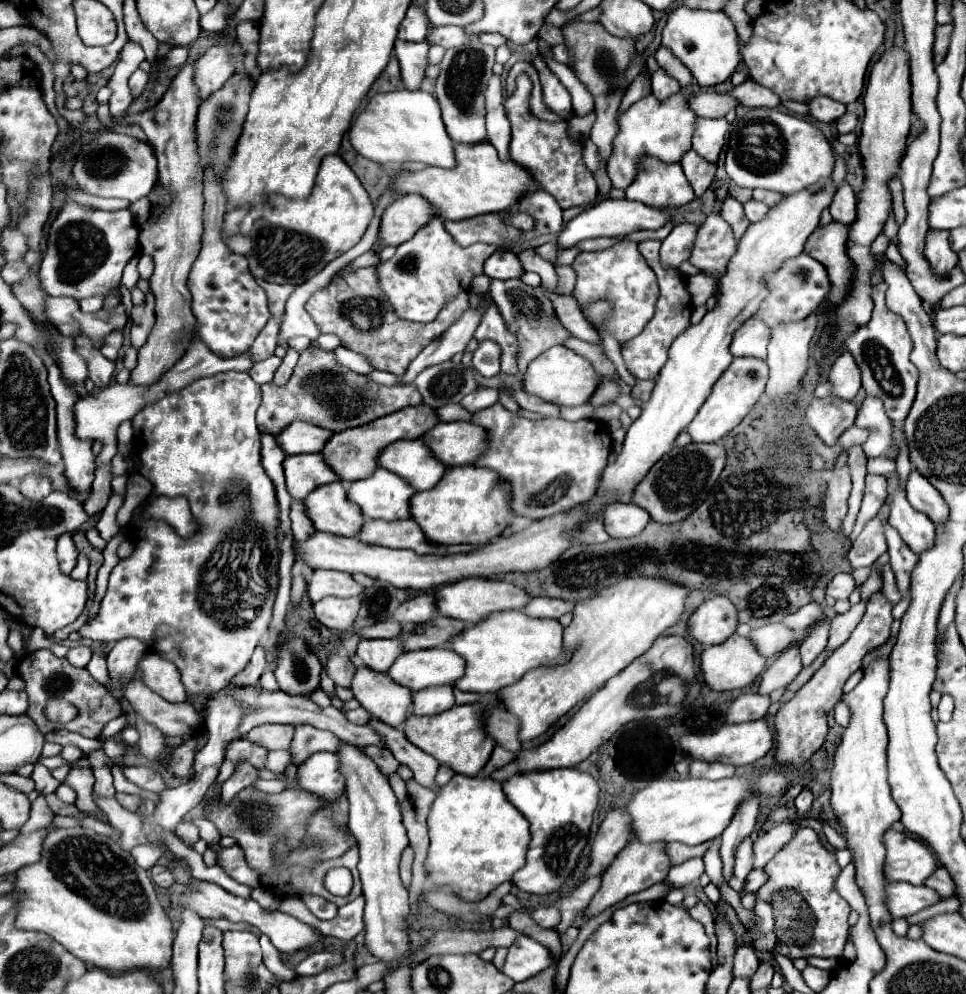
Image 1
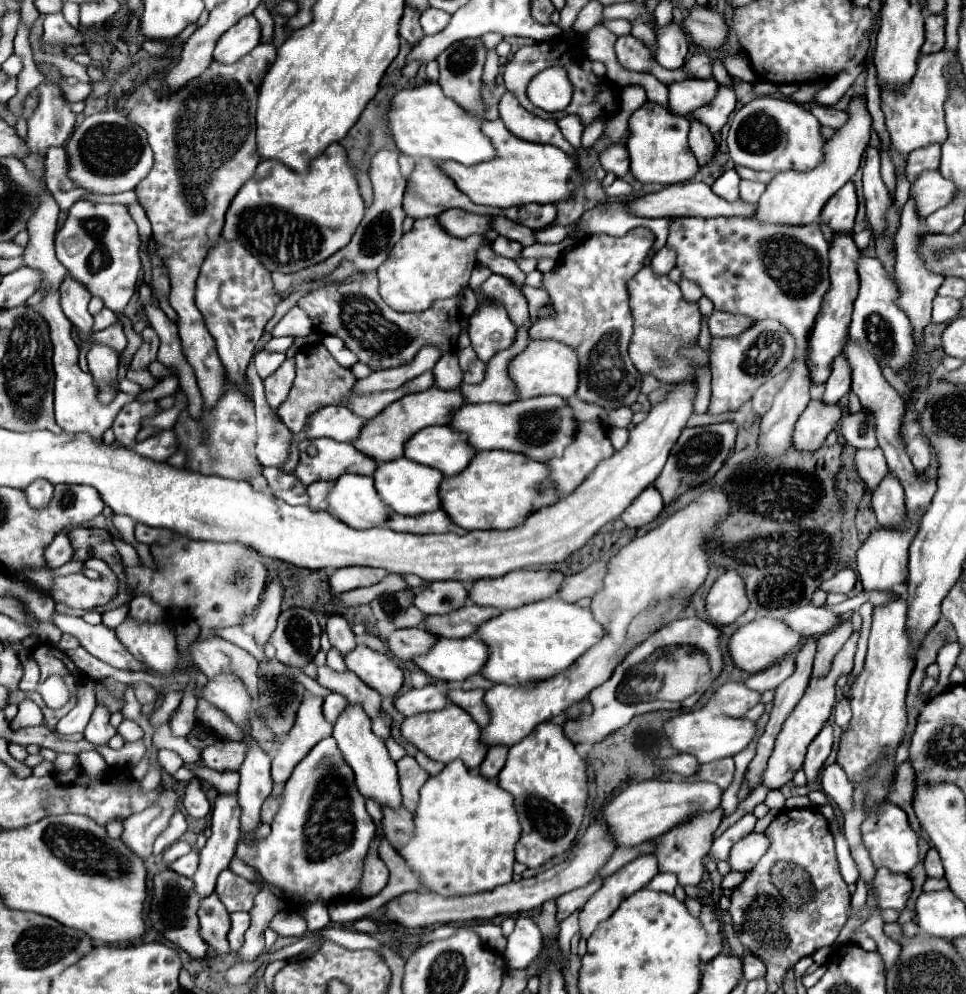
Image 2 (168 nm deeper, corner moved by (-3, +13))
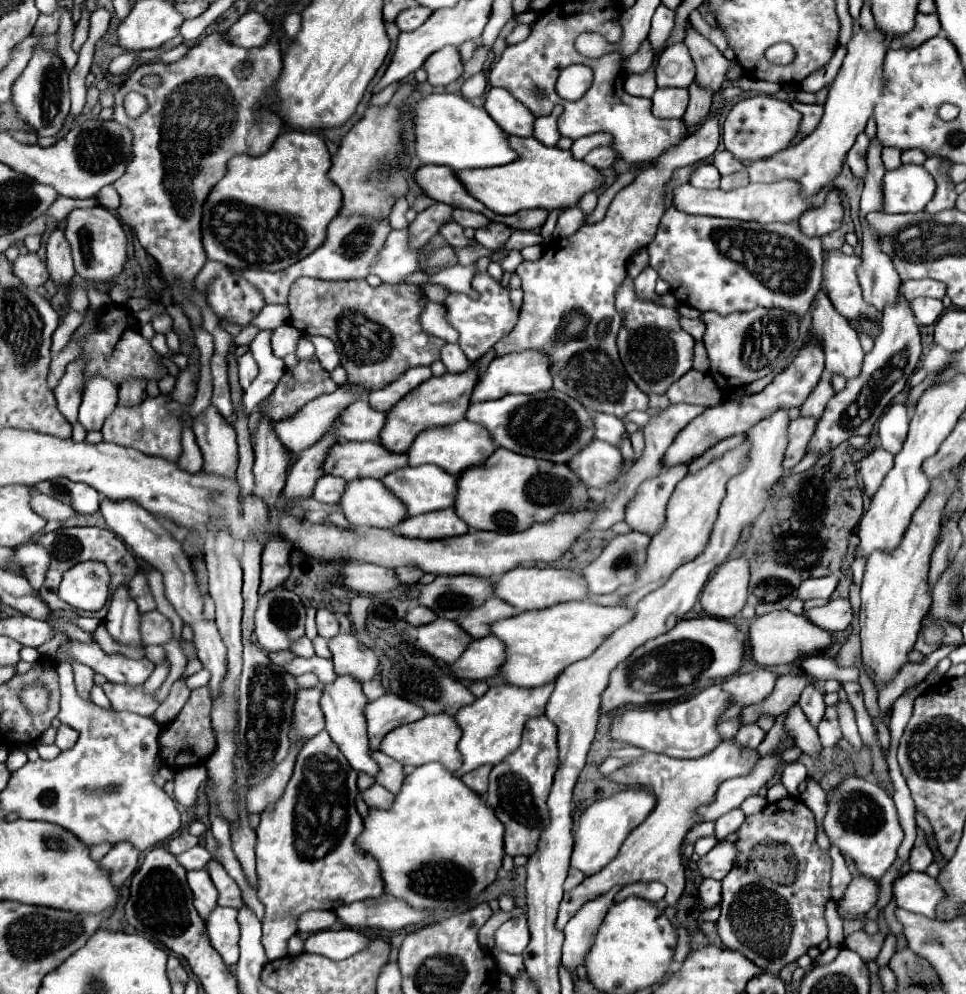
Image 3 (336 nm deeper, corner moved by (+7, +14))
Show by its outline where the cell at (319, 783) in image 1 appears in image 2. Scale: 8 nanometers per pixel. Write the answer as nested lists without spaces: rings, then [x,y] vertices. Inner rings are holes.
[[[325,738],[295,766],[291,778],[283,790],[281,808],[271,824],[271,834],[259,842],[245,842],[239,838],[235,856],[245,864],[259,870],[259,874],[277,888],[289,892],[289,898],[305,900],[309,898],[339,898],[353,894],[363,872],[363,858],[375,836],[375,824],[365,810],[365,802],[353,784],[353,770],[343,760],[335,738]]]

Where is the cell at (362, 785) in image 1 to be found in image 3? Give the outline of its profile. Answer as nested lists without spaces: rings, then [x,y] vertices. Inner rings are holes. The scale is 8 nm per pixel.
[[[339,675],[337,681],[333,681],[333,685],[321,685],[321,709],[325,713],[325,729],[331,735],[331,739],[337,743],[337,747],[341,749],[341,753],[347,757],[347,761],[351,763],[353,769],[363,771],[371,777],[377,775],[377,765],[373,763],[373,759],[369,757],[369,743],[367,743],[367,727],[365,727],[365,705],[369,703],[367,697],[361,691],[361,681],[357,681],[355,677],[349,675]]]

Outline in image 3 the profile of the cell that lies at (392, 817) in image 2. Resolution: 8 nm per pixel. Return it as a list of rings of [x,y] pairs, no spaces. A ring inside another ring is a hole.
[[[373,783],[369,789],[361,791],[361,797],[365,799],[365,803],[369,807],[379,807],[379,809],[387,809],[393,801],[393,793],[389,793],[385,787]]]

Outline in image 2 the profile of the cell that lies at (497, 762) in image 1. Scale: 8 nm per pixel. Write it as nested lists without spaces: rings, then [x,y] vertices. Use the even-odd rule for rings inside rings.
[[[507,746],[489,748],[489,752],[487,752],[487,756],[485,756],[483,764],[481,764],[481,774],[485,778],[495,778],[501,772],[501,768],[503,768],[503,764],[507,760],[507,752],[509,752]]]

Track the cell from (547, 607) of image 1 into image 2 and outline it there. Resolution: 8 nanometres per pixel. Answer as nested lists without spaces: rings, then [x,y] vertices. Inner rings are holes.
[[[595,562],[579,574],[567,576],[555,594],[563,602],[577,602],[585,596],[593,596],[601,588],[601,580],[605,576],[605,562]]]

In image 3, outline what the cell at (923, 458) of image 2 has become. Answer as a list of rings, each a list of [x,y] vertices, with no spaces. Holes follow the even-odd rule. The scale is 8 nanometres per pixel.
[[[893,403],[885,415],[879,419],[879,439],[881,447],[889,453],[899,453],[909,431],[909,415],[903,403]]]

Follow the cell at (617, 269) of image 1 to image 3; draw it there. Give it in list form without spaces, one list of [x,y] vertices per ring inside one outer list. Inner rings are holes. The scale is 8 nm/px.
[[[727,87],[721,91],[723,103],[717,107],[717,113],[713,117],[707,117],[701,127],[695,133],[689,133],[681,145],[675,145],[673,149],[667,149],[657,161],[647,165],[643,173],[627,187],[623,187],[615,199],[611,201],[607,215],[601,223],[595,225],[583,225],[573,235],[555,239],[549,247],[545,247],[541,259],[537,261],[523,261],[517,267],[517,275],[523,281],[523,307],[517,327],[503,337],[495,345],[495,355],[507,355],[517,351],[543,351],[551,363],[551,375],[553,375],[553,389],[569,393],[569,397],[581,401],[585,409],[597,411],[597,413],[611,413],[615,417],[625,417],[629,411],[647,411],[649,409],[649,397],[629,379],[625,373],[619,353],[617,353],[617,331],[621,327],[621,315],[615,309],[615,291],[617,285],[627,277],[627,261],[629,257],[641,249],[643,245],[649,245],[657,233],[657,225],[661,215],[665,213],[665,185],[669,183],[673,171],[677,167],[685,167],[687,163],[699,163],[707,157],[711,157],[717,151],[719,145],[719,115],[723,113],[727,101],[735,99],[743,91],[737,87]]]

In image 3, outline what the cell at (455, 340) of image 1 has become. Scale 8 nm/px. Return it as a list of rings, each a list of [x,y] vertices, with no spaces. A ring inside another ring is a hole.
[[[339,385],[339,389],[331,395],[321,395],[315,401],[307,403],[297,415],[285,419],[285,421],[273,421],[273,431],[277,433],[277,439],[281,441],[281,445],[285,445],[287,451],[293,453],[301,453],[303,449],[307,449],[309,445],[313,445],[315,441],[319,441],[319,437],[323,437],[323,433],[329,431],[329,427],[333,425],[333,421],[339,417],[341,409],[345,409],[349,403],[353,403],[357,399],[359,387],[357,385]]]

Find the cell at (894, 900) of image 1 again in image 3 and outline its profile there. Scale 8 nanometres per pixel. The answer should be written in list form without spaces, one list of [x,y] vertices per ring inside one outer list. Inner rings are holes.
[[[855,875],[849,887],[845,889],[843,897],[839,899],[839,913],[847,917],[865,915],[869,909],[873,909],[877,897],[879,897],[879,883],[871,877]]]

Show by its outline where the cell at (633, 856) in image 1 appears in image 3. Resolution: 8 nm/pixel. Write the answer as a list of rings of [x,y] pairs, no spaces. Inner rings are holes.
[[[613,887],[609,893],[585,903],[577,915],[567,923],[565,927],[565,943],[563,943],[563,967],[569,973],[575,973],[577,967],[585,963],[585,957],[589,949],[593,947],[593,939],[597,935],[597,929],[609,911],[615,893],[621,887]]]

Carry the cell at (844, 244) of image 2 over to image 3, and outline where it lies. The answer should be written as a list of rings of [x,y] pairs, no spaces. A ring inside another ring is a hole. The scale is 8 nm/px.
[[[807,343],[801,353],[797,355],[797,359],[785,369],[781,371],[763,391],[753,393],[743,397],[741,401],[727,401],[727,403],[719,403],[715,407],[705,409],[699,417],[695,417],[675,439],[675,443],[669,447],[667,455],[665,455],[665,465],[677,465],[677,463],[687,463],[693,461],[695,457],[703,455],[711,445],[719,443],[721,439],[733,437],[733,435],[743,435],[747,433],[757,421],[773,415],[777,409],[791,409],[791,407],[801,407],[803,401],[809,397],[809,393],[813,391],[813,387],[817,385],[817,381],[823,375],[823,353],[819,343]]]

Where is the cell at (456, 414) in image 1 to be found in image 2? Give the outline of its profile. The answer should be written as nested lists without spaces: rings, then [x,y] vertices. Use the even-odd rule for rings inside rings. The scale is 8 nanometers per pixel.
[[[517,332],[517,340],[511,348],[495,354],[495,358],[487,364],[487,376],[481,384],[463,384],[461,392],[467,404],[481,404],[481,402],[497,402],[497,404],[513,404],[519,402],[519,394],[515,394],[515,384],[507,374],[507,364],[515,354],[519,354],[527,346],[527,334]]]

